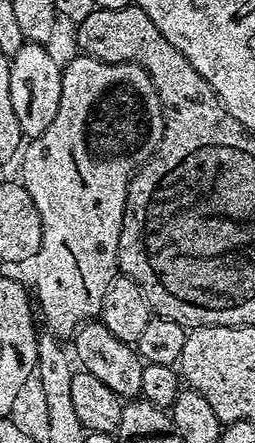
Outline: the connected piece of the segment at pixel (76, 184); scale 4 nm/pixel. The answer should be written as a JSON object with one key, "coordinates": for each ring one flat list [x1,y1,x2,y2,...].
{"coordinates":[[79,54,76,57,76,60,69,61,62,69,61,106,57,106,57,115,54,116,53,123,49,125,49,130,45,130,45,134,34,137,21,152,21,161,23,160,21,183,24,190,29,194,29,198,33,198,33,206,37,206,37,214,41,218,41,226,43,227,41,246,37,250,33,261,33,267,35,267,35,292,33,288,33,296,37,301,37,312,42,323,43,320,47,323,46,331,58,338,74,337,82,324,94,321,98,317,101,302,105,298,105,290,109,290,111,280,117,274,119,234,123,221,123,210,127,201,127,188,131,185,131,177,135,175,140,166,146,164,154,156,155,151,159,148,159,143,163,140,163,107,146,70,136,64,101,62,86,54]]}

